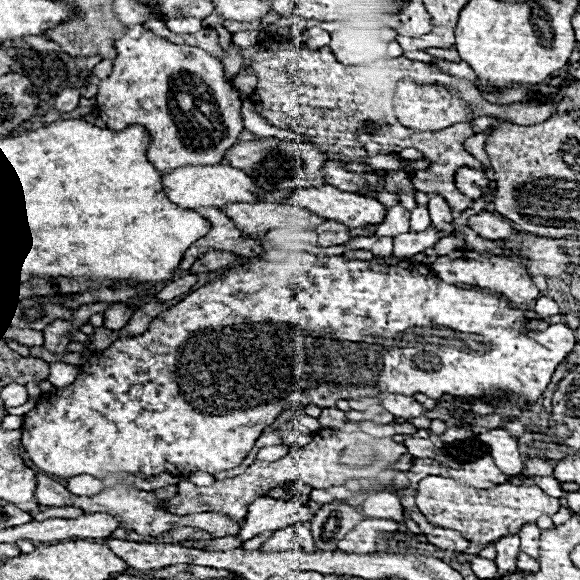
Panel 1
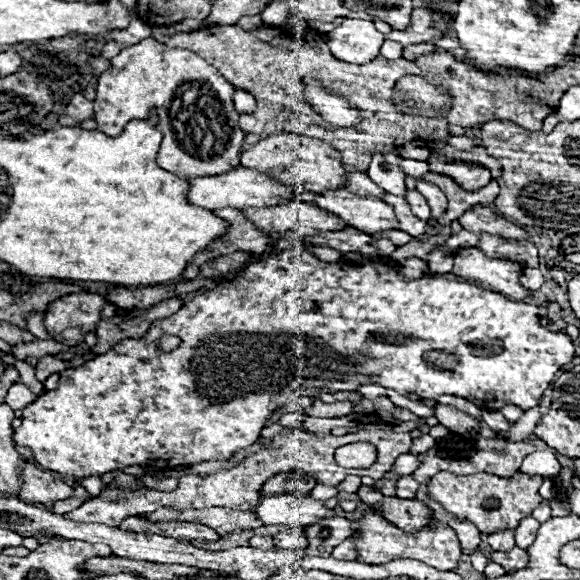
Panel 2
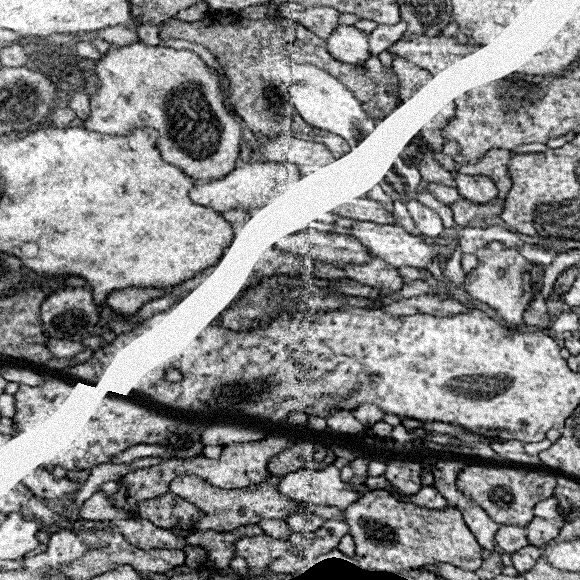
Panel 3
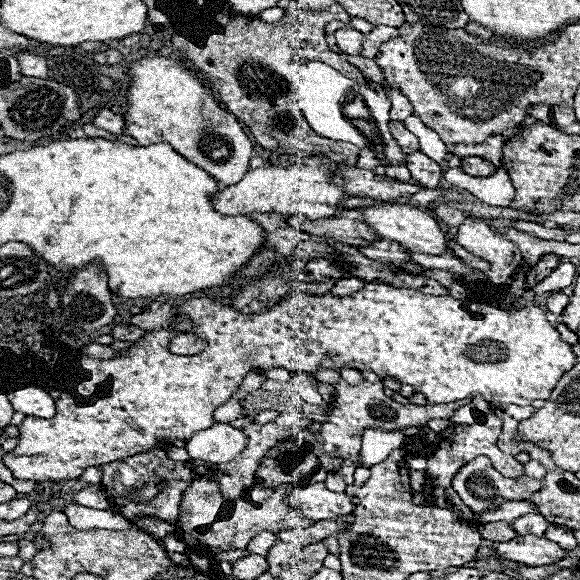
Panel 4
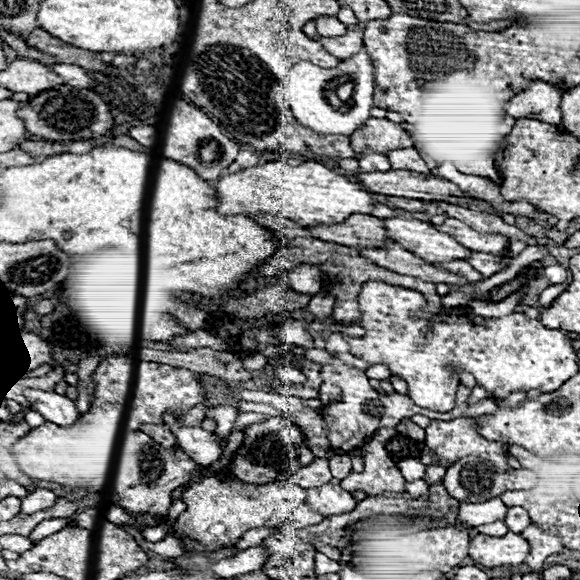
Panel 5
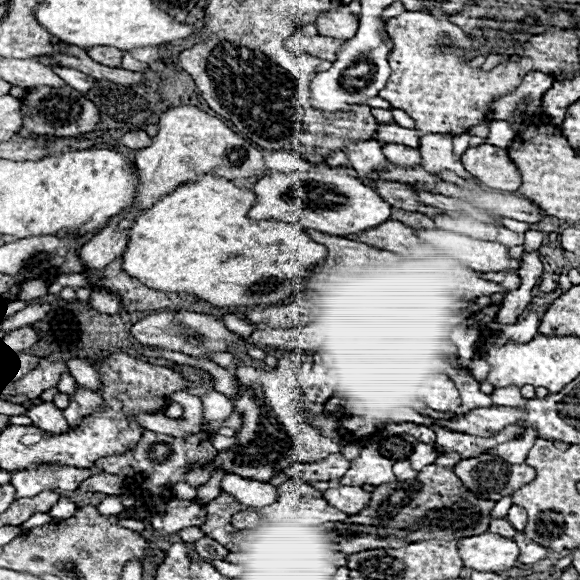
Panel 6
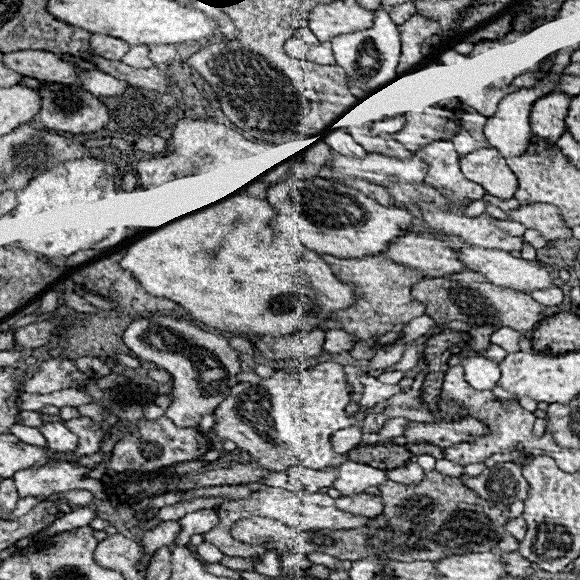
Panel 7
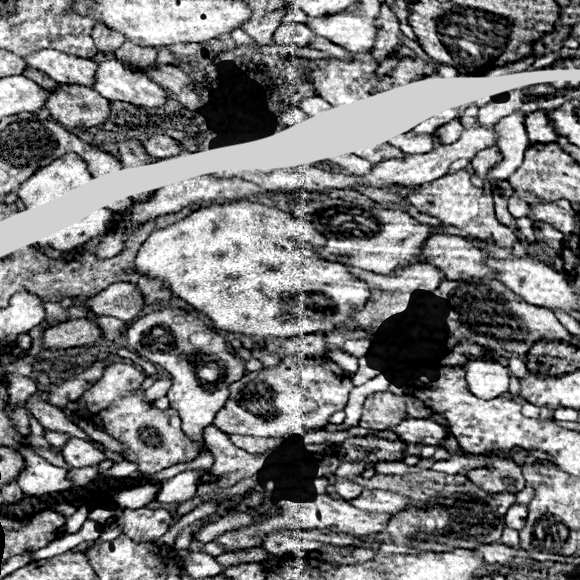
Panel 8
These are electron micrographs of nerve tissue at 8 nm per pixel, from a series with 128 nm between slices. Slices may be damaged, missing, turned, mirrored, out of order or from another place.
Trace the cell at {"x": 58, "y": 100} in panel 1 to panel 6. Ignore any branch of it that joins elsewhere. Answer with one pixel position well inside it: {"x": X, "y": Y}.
{"x": 135, "y": 140}

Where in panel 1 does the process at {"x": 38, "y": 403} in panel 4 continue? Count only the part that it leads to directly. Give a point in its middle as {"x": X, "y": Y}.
{"x": 15, "y": 394}

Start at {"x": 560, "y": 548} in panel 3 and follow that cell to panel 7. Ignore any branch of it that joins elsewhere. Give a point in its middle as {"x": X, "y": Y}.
{"x": 477, "y": 571}

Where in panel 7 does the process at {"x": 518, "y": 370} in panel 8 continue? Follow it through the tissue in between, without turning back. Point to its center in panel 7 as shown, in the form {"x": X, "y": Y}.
{"x": 509, "y": 338}

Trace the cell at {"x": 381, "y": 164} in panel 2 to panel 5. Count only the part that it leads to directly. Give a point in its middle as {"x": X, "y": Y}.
{"x": 306, "y": 90}

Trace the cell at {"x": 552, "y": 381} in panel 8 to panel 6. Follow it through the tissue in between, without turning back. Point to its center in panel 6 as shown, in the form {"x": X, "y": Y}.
{"x": 549, "y": 361}

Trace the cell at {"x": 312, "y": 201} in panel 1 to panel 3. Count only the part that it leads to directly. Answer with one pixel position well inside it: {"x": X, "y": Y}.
{"x": 393, "y": 244}

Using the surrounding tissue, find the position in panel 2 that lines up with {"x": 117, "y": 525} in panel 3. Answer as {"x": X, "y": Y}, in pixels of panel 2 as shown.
{"x": 104, "y": 530}

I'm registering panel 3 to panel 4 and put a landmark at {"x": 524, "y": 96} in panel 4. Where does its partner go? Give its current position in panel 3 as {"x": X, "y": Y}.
{"x": 533, "y": 113}

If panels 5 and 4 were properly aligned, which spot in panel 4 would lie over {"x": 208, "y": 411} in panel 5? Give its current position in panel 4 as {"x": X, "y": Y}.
{"x": 221, "y": 413}

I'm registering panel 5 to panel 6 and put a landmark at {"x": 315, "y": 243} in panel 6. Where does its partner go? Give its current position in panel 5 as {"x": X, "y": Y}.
{"x": 300, "y": 240}

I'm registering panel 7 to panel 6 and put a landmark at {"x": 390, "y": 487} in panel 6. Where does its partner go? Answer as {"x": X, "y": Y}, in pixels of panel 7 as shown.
{"x": 392, "y": 498}

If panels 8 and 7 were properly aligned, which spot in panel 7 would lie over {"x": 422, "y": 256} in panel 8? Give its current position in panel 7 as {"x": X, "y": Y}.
{"x": 420, "y": 253}

